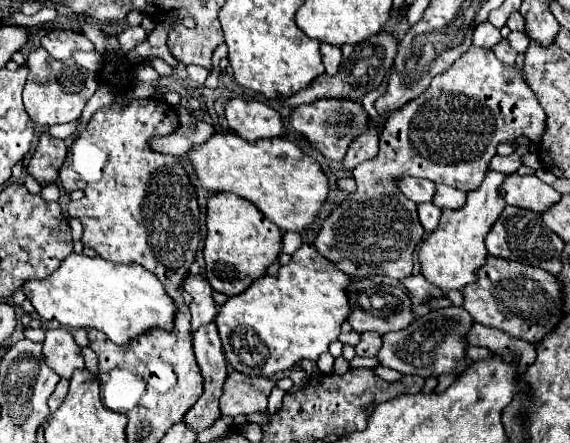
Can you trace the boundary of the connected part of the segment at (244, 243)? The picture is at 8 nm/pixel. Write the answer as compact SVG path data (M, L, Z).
M217 193L207 203L207 239L205 239L205 271L211 287L227 297L243 293L255 279L267 273L267 267L281 253L281 229L273 225L249 201L231 193Z

